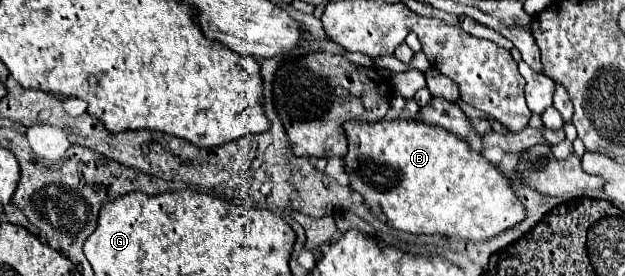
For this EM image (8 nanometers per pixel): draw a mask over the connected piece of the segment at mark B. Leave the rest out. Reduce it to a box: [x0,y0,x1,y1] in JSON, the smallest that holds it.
[343,120,525,240]

